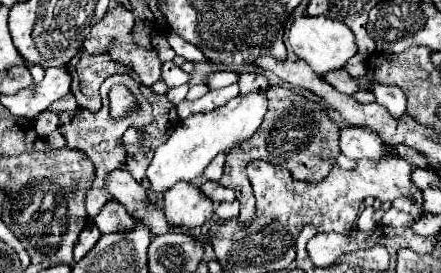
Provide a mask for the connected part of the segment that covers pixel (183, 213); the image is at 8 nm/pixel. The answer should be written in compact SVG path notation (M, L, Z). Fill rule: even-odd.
M183 181L165 193L163 213L171 229L195 229L211 219L213 205L195 185Z

